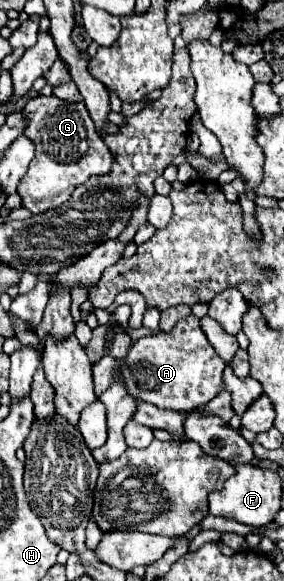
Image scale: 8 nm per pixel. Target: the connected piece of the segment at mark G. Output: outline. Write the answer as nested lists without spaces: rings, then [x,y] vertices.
[[[38,95],[28,99],[22,107],[22,115],[26,123],[24,135],[34,141],[36,155],[18,185],[18,195],[22,197],[22,205],[32,213],[44,213],[64,205],[78,185],[86,183],[94,175],[106,175],[110,171],[112,153],[96,133],[94,121],[90,119],[84,103],[62,101],[54,95]]]

